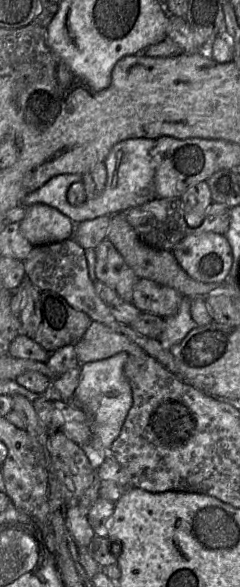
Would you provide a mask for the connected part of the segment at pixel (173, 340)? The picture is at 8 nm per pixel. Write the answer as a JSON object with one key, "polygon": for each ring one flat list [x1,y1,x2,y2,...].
{"polygon":[[183,297,178,311,165,319,163,332,158,340,161,344,171,348,180,343,194,328,198,327,191,317,190,306,192,298]]}

